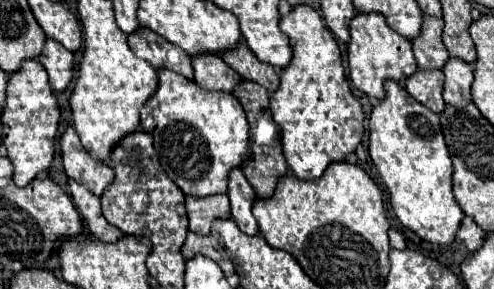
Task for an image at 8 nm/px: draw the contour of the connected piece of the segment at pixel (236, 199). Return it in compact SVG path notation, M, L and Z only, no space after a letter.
M241 169L233 171L233 175L229 175L227 195L231 199L231 219L237 223L237 227L247 235L259 235L257 221L251 213L257 195L255 195L253 187L249 185L249 181L245 179L245 175L241 173Z

